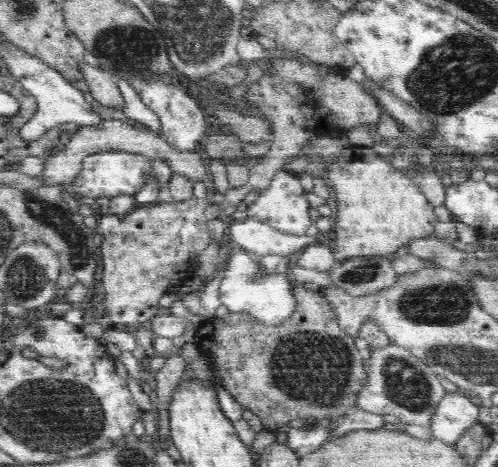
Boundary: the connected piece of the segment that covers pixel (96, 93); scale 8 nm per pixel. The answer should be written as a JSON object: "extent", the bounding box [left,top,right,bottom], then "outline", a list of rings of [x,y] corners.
{"extent":[82,62,124,111],"outline":[[[86,62],[82,64],[82,71],[83,80],[86,81],[94,100],[104,107],[122,111],[124,98],[116,84],[116,75],[104,72],[102,67],[93,67]]]}

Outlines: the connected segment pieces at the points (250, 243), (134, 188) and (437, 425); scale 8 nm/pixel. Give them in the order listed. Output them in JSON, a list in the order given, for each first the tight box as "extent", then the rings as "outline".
[{"extent":[229,216,315,256],"outline":[[[238,216],[229,222],[233,244],[258,256],[269,254],[288,256],[315,242],[307,235],[294,235],[276,230],[257,218]]]},{"extent":[70,151,155,198],"outline":[[[98,151],[83,158],[81,172],[70,182],[79,196],[98,198],[100,196],[114,197],[119,194],[134,195],[141,191],[141,186],[152,176],[155,176],[154,159],[141,154],[126,151]]]},{"extent":[428,393,479,447],"outline":[[[447,393],[436,410],[435,419],[428,427],[433,438],[444,445],[454,447],[467,429],[475,426],[479,419],[479,407],[465,395]]]}]

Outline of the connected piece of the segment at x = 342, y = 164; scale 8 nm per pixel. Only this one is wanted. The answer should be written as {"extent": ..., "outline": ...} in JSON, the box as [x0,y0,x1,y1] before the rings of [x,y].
{"extent":[327,145,438,260],"outline":[[[351,145],[340,152],[336,162],[327,164],[328,180],[336,195],[337,209],[335,212],[335,230],[330,242],[335,253],[335,260],[376,255],[394,257],[394,252],[402,248],[402,244],[410,244],[419,238],[430,237],[435,232],[438,217],[422,191],[411,179],[411,173],[393,169],[389,165],[389,157],[375,153],[371,147]]]}

